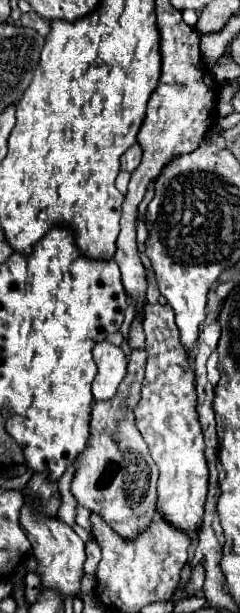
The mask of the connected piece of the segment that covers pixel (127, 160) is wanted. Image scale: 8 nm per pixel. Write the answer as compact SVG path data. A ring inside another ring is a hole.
M136 144L122 156L122 170L134 172L134 168L140 164L140 158L142 158L142 150L140 150L140 144Z

